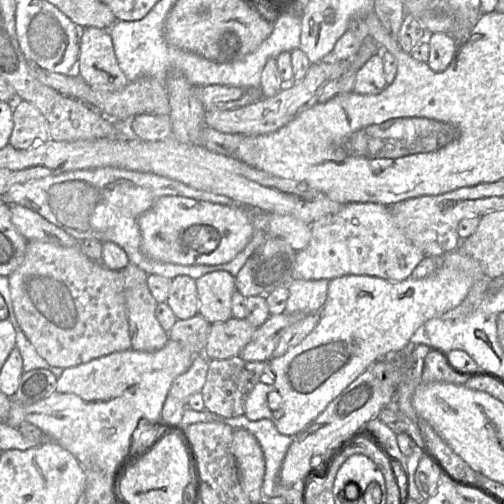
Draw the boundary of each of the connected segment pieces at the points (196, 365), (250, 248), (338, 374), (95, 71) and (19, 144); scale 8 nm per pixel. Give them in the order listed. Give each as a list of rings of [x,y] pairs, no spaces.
[[[198,355],[191,367],[174,379],[169,395],[186,404],[188,398],[201,392],[209,368],[209,360],[203,355]]]
[[[116,167],[74,170],[15,184],[3,198],[9,204],[17,204],[33,210],[50,223],[64,230],[78,242],[86,239],[96,239],[101,243],[113,242],[125,251],[131,264],[148,275],[157,274],[170,280],[180,275],[189,276],[196,280],[207,273],[219,270],[227,271],[235,277],[246,260],[267,236],[263,230],[255,229],[244,249],[232,260],[223,264],[181,265],[153,260],[141,251],[141,233],[138,218],[163,196],[182,196],[221,205],[235,203],[224,195],[198,190],[177,180],[153,173],[143,173]]]
[[[459,248],[446,253],[441,257],[442,260],[440,268],[431,275],[422,279],[412,279],[409,277],[408,279],[405,279],[401,282],[392,282],[372,276],[348,275],[330,280],[327,299],[322,309],[319,311],[320,319],[317,325],[300,344],[288,350],[284,355],[280,357],[272,357],[268,361],[272,379],[269,379],[269,375],[266,374],[261,376],[260,382],[255,385],[253,391],[250,393],[245,402],[244,415],[250,421],[269,419],[275,424],[277,430],[281,434],[291,437],[296,436],[301,431],[303,431],[313,420],[315,420],[326,409],[331,401],[341,394],[342,391],[344,391],[358,376],[367,371],[374,363],[378,362],[379,360],[384,360],[386,357],[390,357],[391,355],[397,355],[401,353],[408,345],[413,342],[413,340],[419,336],[423,325],[427,321],[439,317],[460,305],[467,297],[473,285],[478,280],[484,278],[484,274],[479,263],[470,256],[463,253]]]
[[[94,27],[81,30],[76,74],[101,90],[119,91],[129,83],[118,65],[107,30]]]
[[[17,100],[13,108],[13,129],[8,144],[16,149],[29,149],[50,140],[45,117],[33,104]]]

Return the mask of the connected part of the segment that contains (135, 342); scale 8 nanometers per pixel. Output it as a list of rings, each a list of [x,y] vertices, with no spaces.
[[[146,282],[125,292],[131,349],[155,352],[167,343],[168,332],[159,324],[155,309],[158,302]]]

